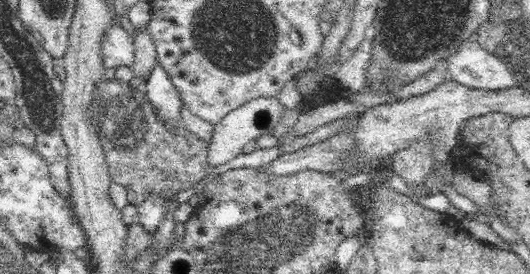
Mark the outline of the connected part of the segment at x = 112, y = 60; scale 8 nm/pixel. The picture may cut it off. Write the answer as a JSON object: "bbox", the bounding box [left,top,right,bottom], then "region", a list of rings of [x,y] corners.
{"bbox":[100,22,134,69],"region":[[[113,22],[103,37],[100,55],[105,69],[127,65],[132,68],[134,41],[121,24]]]}

